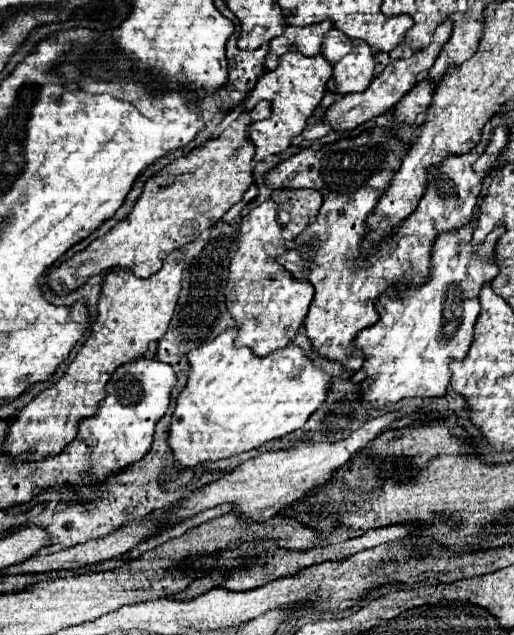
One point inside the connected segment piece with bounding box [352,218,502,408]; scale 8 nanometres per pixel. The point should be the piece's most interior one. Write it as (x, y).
(407, 352)

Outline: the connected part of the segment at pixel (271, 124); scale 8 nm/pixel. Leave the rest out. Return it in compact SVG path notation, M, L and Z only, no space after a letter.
M286 52L278 60L276 70L264 72L258 78L254 88L246 94L244 102L240 104L242 110L252 110L260 100L268 100L270 108L272 108L270 118L266 118L262 122L254 122L248 126L248 140L252 140L252 144L256 148L254 158L258 162L270 154L284 152L290 146L290 142L302 134L308 118L312 116L316 106L324 98L326 82L330 80L330 76L332 76L332 66L324 56L318 54L312 58L306 58L300 52Z

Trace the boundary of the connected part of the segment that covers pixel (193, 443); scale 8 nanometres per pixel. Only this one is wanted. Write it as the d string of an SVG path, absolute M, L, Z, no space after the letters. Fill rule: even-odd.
M228 328L212 342L202 344L200 348L190 350L188 354L188 364L190 364L188 380L184 390L176 398L176 408L172 414L170 436L168 436L168 444L176 460L176 474L194 468L198 464L224 460L260 448L270 440L278 440L302 428L304 422L310 418L310 414L316 412L326 400L326 392L330 388L330 376L320 368L316 368L298 346L290 344L284 350L272 352L266 358L258 358L250 352L250 348L234 348L236 332L238 332L236 328Z

